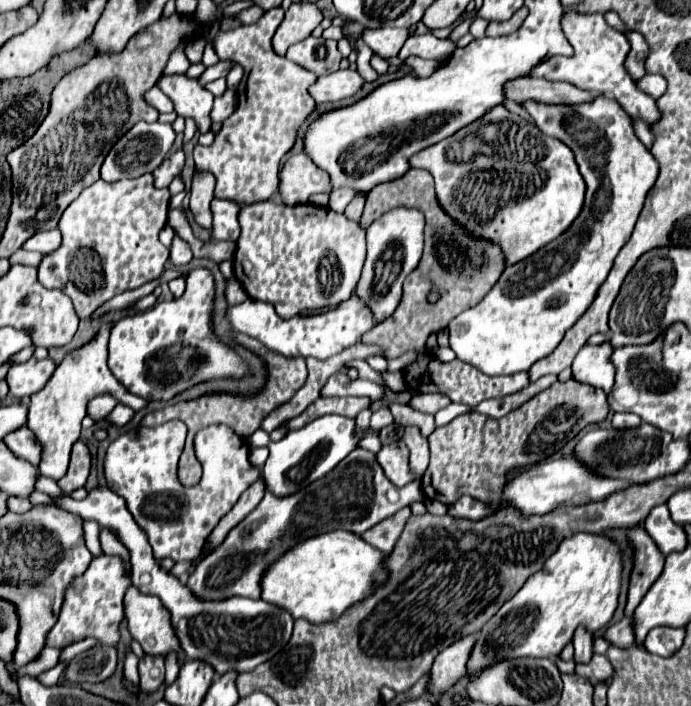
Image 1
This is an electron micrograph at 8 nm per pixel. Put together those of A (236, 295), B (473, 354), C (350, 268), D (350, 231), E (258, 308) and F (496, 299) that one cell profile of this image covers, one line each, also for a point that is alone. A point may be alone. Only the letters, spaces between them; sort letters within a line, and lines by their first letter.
A
B F
C D
E

